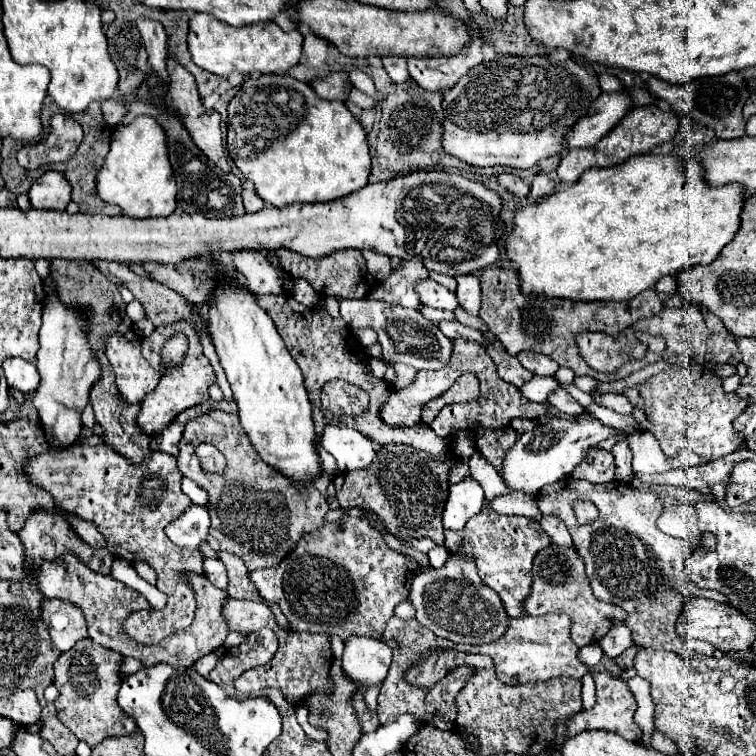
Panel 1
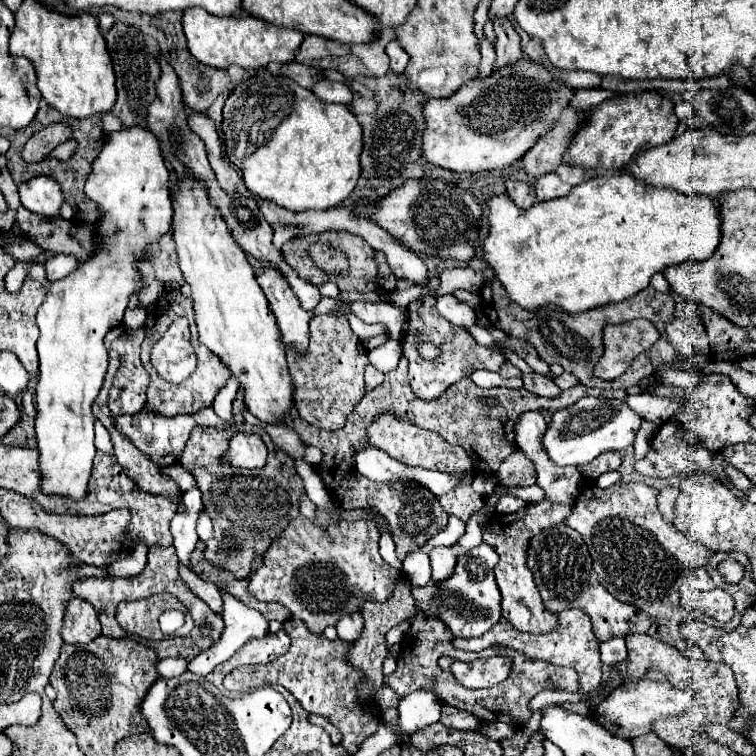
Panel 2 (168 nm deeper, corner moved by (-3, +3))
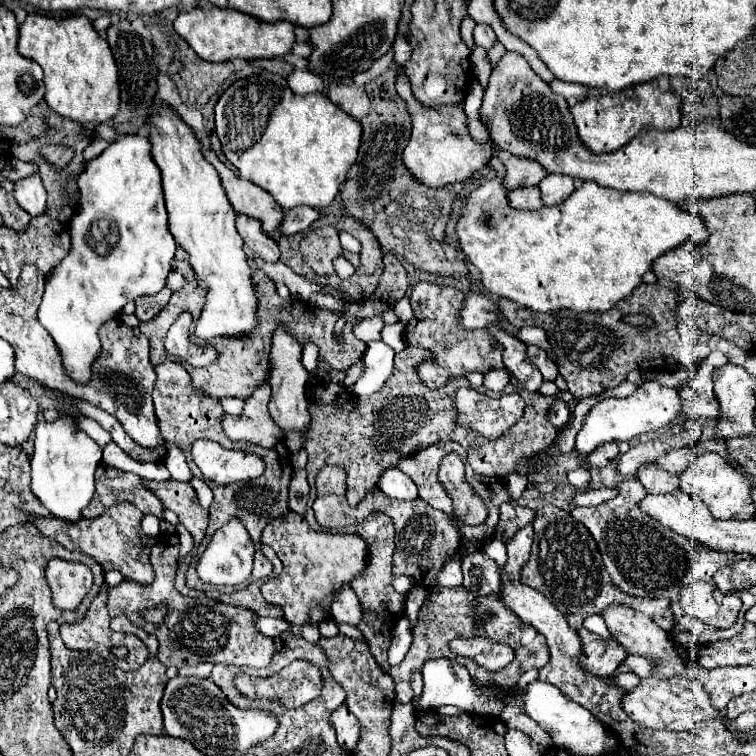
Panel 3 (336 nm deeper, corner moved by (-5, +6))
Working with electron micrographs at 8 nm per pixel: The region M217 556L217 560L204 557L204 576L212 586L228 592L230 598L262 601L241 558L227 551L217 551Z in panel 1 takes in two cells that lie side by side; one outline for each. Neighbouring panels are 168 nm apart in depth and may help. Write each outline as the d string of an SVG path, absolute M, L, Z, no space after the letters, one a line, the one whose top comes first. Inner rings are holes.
M217 551L218 559L225 565L228 574L228 597L240 600L262 601L257 589L250 582L248 569L241 558L227 551Z
M204 557L204 576L212 586L221 591L228 587L228 574L225 565L219 559Z

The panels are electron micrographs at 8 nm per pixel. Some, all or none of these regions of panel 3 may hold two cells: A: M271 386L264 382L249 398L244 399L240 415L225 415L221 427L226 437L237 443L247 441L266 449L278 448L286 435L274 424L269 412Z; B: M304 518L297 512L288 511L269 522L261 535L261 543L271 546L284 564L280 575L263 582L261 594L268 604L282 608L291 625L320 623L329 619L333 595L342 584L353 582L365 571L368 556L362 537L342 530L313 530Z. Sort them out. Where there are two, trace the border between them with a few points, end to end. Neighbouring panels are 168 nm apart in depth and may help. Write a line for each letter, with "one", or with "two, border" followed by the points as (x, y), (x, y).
A: one
B: one

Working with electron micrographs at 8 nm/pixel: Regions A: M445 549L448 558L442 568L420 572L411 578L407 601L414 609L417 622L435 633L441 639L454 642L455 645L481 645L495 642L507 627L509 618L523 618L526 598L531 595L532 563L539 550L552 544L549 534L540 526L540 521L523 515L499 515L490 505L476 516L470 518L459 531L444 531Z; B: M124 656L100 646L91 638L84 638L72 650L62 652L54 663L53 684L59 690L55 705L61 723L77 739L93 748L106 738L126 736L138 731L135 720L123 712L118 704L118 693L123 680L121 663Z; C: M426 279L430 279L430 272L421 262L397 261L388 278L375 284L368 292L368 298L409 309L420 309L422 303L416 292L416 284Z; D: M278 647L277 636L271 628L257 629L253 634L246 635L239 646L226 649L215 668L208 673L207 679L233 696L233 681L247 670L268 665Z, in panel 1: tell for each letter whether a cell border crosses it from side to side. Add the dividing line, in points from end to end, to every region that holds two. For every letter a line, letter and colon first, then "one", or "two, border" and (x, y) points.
A: two, border (448, 551), (471, 554), (475, 558), (480, 579), (498, 595), (502, 608), (509, 617)
B: one
C: one
D: one

